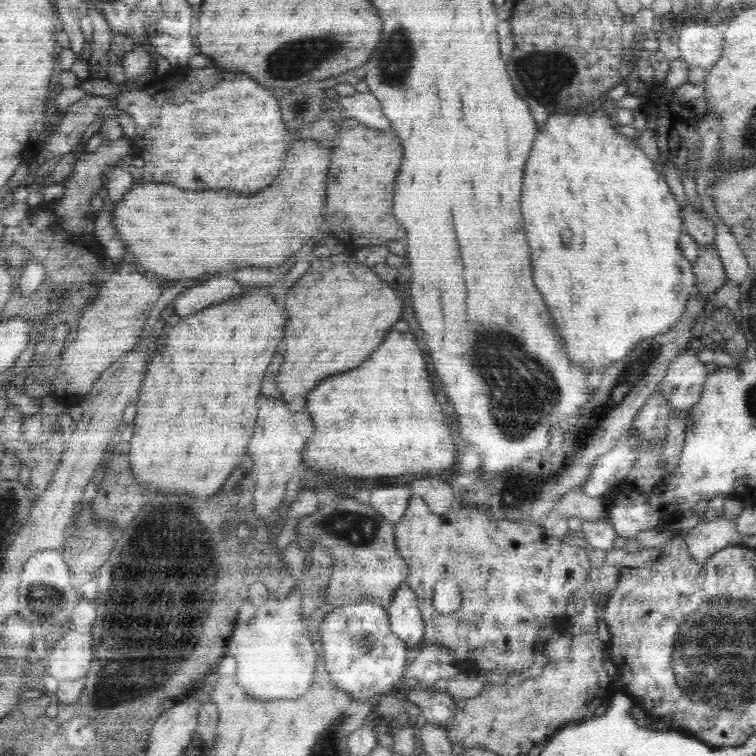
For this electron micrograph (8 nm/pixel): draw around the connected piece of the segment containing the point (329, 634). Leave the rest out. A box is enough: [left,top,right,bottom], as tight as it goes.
[322,600,409,701]

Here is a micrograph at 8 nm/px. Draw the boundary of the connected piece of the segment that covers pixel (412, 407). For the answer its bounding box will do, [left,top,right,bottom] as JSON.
[304,330,456,476]

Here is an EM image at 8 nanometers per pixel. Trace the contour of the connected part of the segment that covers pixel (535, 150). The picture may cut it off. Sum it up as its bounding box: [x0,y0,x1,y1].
[522,103,695,373]

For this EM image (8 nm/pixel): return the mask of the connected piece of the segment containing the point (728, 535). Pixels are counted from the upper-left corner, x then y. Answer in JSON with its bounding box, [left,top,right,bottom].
[685,514,742,564]

